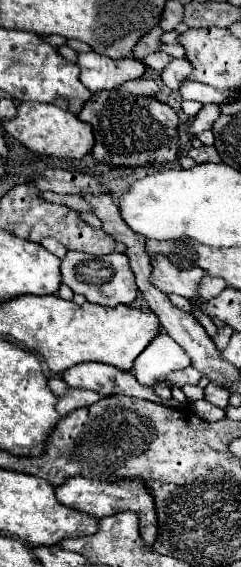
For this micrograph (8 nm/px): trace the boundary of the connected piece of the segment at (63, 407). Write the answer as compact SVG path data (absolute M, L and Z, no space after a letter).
M68 388L64 396L58 398L58 404L56 404L56 410L60 416L66 416L82 406L90 406L94 404L96 400L100 400L100 396L96 392L90 392L90 390L76 390L76 388Z

